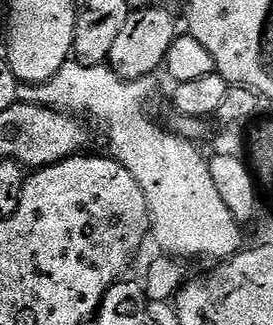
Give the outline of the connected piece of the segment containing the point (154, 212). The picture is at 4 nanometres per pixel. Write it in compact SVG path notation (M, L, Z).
M68 61L65 65L61 65L61 69L57 69L57 73L53 73L53 77L49 77L49 81L45 81L44 83L20 83L17 89L17 97L21 103L36 103L39 107L52 107L55 111L66 111L76 117L86 117L92 124L95 122L96 125L107 134L107 139L111 142L110 154L118 163L125 165L125 169L129 169L129 173L133 173L137 185L141 185L141 189L145 193L149 217L151 218L149 235L152 240L155 238L155 243L163 250L160 252L162 252L164 256L174 257L179 261L184 261L183 259L215 259L211 261L230 259L232 255L238 255L240 251L244 250L244 228L233 217L233 213L229 213L229 208L225 205L225 201L221 201L221 193L217 193L217 188L213 185L213 176L209 173L208 156L206 154L203 156L202 153L195 148L198 146L196 146L192 140L182 139L180 135L175 134L174 130L171 129L162 131L162 129L155 124L155 119L151 116L151 98L155 95L155 81L156 80L151 77L145 79L123 79L109 65L81 65L74 61Z

